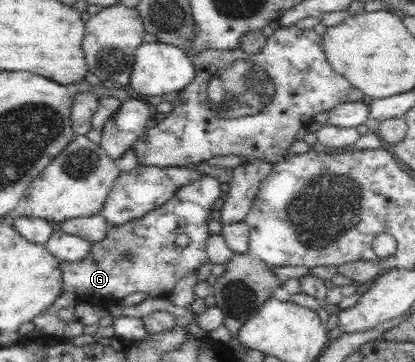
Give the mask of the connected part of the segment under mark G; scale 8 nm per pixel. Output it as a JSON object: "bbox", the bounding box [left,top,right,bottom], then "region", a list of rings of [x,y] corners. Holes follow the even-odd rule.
{"bbox":[60,175,222,309],"region":[[[209,175],[184,183],[164,204],[139,219],[111,225],[103,239],[91,243],[88,256],[80,262],[60,261],[64,292],[76,293],[80,301],[114,309],[122,298],[144,292],[152,298],[170,294],[176,282],[209,262],[207,240],[212,204],[222,194],[220,181]],[[186,234],[188,246],[177,246],[176,236]]]}

